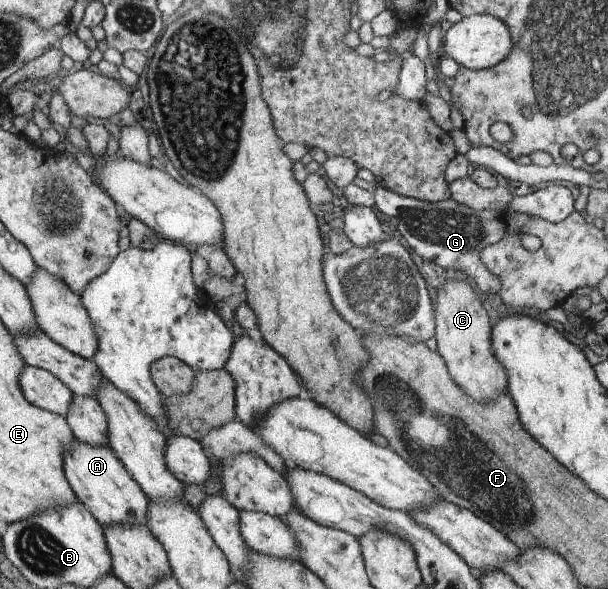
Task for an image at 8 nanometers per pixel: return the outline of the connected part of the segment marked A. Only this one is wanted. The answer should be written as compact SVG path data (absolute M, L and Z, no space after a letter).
M75 439L64 456L67 482L77 500L85 504L104 528L121 523L147 526L149 498L111 447L95 446Z

